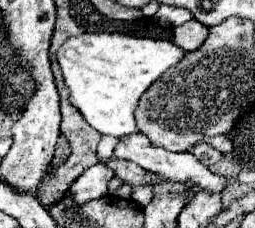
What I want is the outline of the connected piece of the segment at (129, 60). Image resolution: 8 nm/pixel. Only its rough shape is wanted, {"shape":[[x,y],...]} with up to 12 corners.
{"shape":[[119,32],[65,40],[69,102],[99,134],[137,132],[141,94],[183,54]]}

